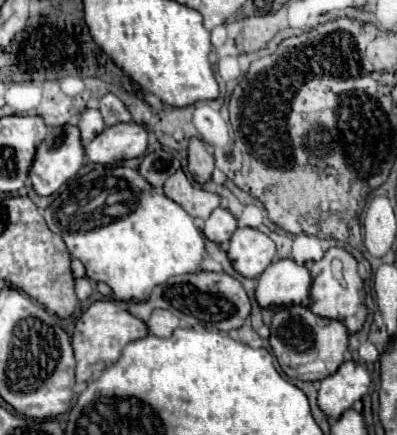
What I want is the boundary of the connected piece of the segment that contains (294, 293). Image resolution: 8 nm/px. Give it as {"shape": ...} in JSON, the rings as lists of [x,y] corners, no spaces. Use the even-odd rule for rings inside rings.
{"shape":[[[294,260],[272,262],[258,278],[256,302],[260,308],[304,304],[310,294],[312,276]]]}

